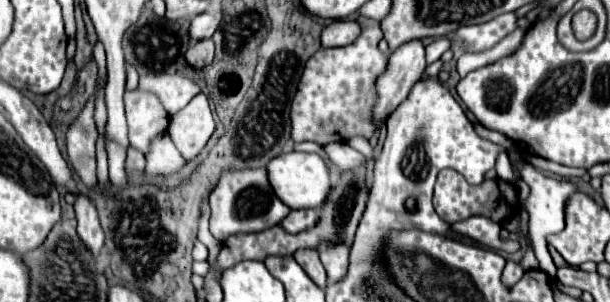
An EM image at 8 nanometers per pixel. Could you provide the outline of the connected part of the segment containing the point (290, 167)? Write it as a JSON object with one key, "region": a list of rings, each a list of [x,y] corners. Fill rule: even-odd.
{"region":[[[289,152],[275,156],[267,164],[269,172],[269,184],[273,184],[273,190],[281,198],[283,204],[287,204],[291,210],[297,208],[321,208],[327,192],[329,192],[329,170],[321,156],[317,154],[305,154],[305,152]]]}

